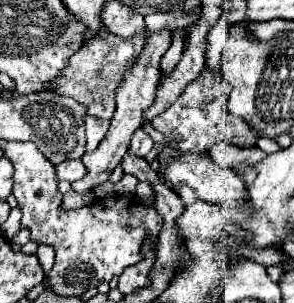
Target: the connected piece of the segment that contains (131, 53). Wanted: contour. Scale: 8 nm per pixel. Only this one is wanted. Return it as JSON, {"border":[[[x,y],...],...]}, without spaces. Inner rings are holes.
{"border":[[[107,27],[99,29],[99,33],[87,41],[71,59],[69,67],[65,73],[55,81],[51,87],[55,87],[55,93],[73,97],[75,101],[81,101],[87,105],[89,115],[101,117],[101,119],[111,119],[115,113],[115,89],[119,87],[125,71],[131,69],[135,63],[135,57],[145,45],[145,37],[133,37],[133,39],[123,39],[115,33],[111,33]]]}

